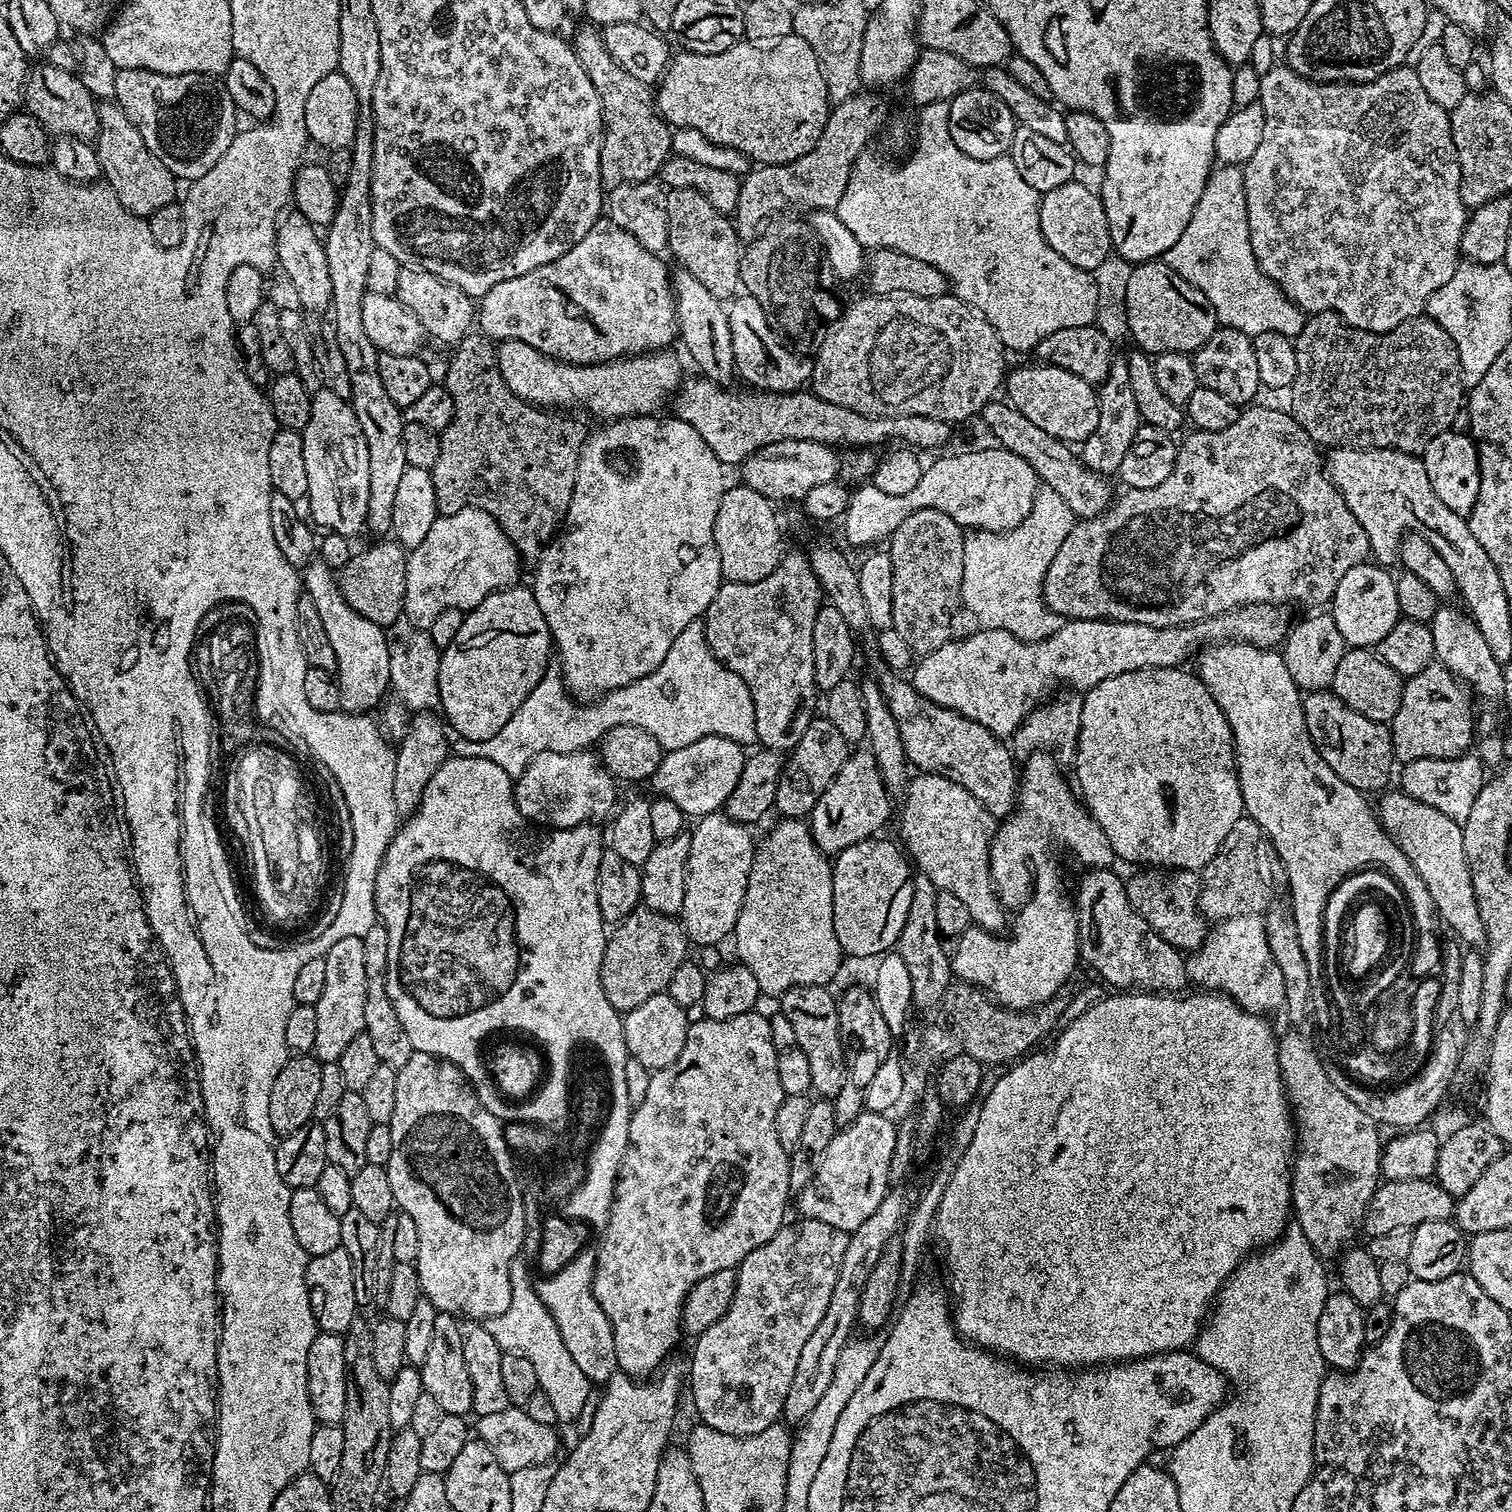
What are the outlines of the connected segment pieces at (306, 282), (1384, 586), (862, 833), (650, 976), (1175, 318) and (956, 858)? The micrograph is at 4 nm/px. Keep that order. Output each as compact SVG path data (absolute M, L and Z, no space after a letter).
M297 210L285 211L276 222L276 264L284 267L284 272L300 299L299 307L305 313L320 312L323 308L325 311L331 305L330 266L326 262L324 241L317 226Z
M1365 562L1346 570L1346 574L1342 574L1342 582L1338 582L1336 591L1332 593L1330 614L1338 626L1338 634L1342 634L1348 648L1371 649L1382 638L1386 638L1386 634L1390 634L1390 630L1396 625L1396 621L1401 619L1393 573L1387 567L1377 566L1372 562Z
M868 750L853 751L842 762L842 770L830 782L827 790L816 799L806 823L812 833L812 841L825 854L839 854L858 842L875 837L876 832L888 820L890 795L884 788L883 778L875 759Z
M646 907L635 908L625 920L611 929L604 941L600 981L606 1002L621 1014L642 1006L646 998L665 991L674 970L689 959L690 941L684 925L675 916L658 914Z
M1163 259L1146 260L1131 269L1124 284L1124 316L1128 319L1128 332L1136 339L1135 347L1141 352L1159 354L1162 352L1186 352L1195 354L1217 330L1216 312L1210 306L1206 294L1198 290L1182 274L1178 274Z
M935 772L913 775L902 801L900 836L904 839L903 847L911 863L936 889L954 894L954 898L962 898L975 927L985 928L993 934L1003 933L1006 909L992 885L988 865L994 817L982 806L982 802L978 802L978 798L974 798L974 794L970 794L970 790L949 776L938 776Z

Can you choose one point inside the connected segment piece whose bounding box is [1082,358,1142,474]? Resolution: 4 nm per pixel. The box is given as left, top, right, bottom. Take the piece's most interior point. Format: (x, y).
(1118, 420)

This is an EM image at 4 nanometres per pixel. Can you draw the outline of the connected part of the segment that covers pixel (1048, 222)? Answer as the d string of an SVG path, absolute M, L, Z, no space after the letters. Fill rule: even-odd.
M1073 182L1066 186L1058 186L1058 190L1050 190L1040 197L1040 229L1046 242L1066 262L1085 270L1097 270L1104 264L1104 259L1113 255L1110 226L1106 218L1104 201L1099 191L1087 188L1084 184Z

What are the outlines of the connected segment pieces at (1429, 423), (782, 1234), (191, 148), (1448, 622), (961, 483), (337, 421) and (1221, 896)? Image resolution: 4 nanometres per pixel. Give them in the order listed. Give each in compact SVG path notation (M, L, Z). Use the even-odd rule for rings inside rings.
M1318 312L1305 319L1302 330L1294 337L1296 357L1298 358L1298 374L1294 374L1294 382L1290 389L1292 405L1290 411L1293 420L1300 425L1301 433L1307 439L1323 446L1328 444L1332 448L1389 448L1395 452L1411 452L1423 454L1426 446L1438 438L1438 434L1449 431L1456 420L1456 415L1461 415L1466 404L1466 385L1460 370L1459 354L1456 344L1446 332L1427 314L1412 316L1406 322L1394 326L1389 332L1363 332L1361 328L1352 328L1345 324L1344 319L1334 312Z
M797 1219L797 1224L785 1223L784 1227L770 1238L758 1250L750 1250L746 1258L736 1268L736 1289L732 1291L732 1300L728 1303L728 1309L714 1322L712 1326L700 1336L695 1337L692 1348L692 1400L696 1403L696 1412L699 1419L706 1426L718 1430L722 1434L731 1436L753 1436L762 1430L766 1430L770 1425L777 1423L781 1419L786 1393L790 1390L790 1382L794 1378L794 1366L798 1364L798 1354L802 1352L802 1346L814 1333L814 1326L818 1326L822 1320L822 1314L826 1314L826 1306L830 1303L830 1293L834 1290L834 1282L838 1282L838 1270L842 1266L842 1254L846 1254L849 1233L838 1230L834 1226L826 1226L826 1222L817 1220Z
M119 69L114 78L114 100L121 110L128 115L130 122L142 134L142 142L170 170L177 181L191 182L202 178L206 170L214 166L226 154L226 146L238 135L236 128L236 116L238 109L235 102L230 98L223 79L215 75L202 73L162 74L154 73L148 69Z
M1442 604L1435 612L1429 623L1431 634L1434 637L1434 648L1437 663L1440 663L1460 680L1463 680L1480 699L1490 702L1498 701L1506 692L1505 669L1494 658L1493 651L1478 630L1476 621L1465 609L1458 609L1448 604Z
M999 446L980 448L977 452L968 450L957 451L960 460L956 460L956 518L961 528L965 530L979 530L982 532L1008 532L1030 514L1034 506L1034 498L1038 491L1036 471L1018 454Z
M325 387L313 391L310 422L306 422L302 435L308 479L306 505L312 511L311 519L328 532L355 538L368 522L370 450L366 450L366 438L351 403Z
M1248 815L1238 818L1234 822L1230 834L1222 842L1218 854L1210 858L1210 862L1199 873L1200 877L1200 915L1208 922L1219 922L1232 918L1238 918L1239 915L1261 915L1267 913L1269 909L1277 903L1276 900L1281 895L1285 895L1288 886L1288 875L1284 869L1284 864L1280 861L1280 856L1274 850L1270 838Z

